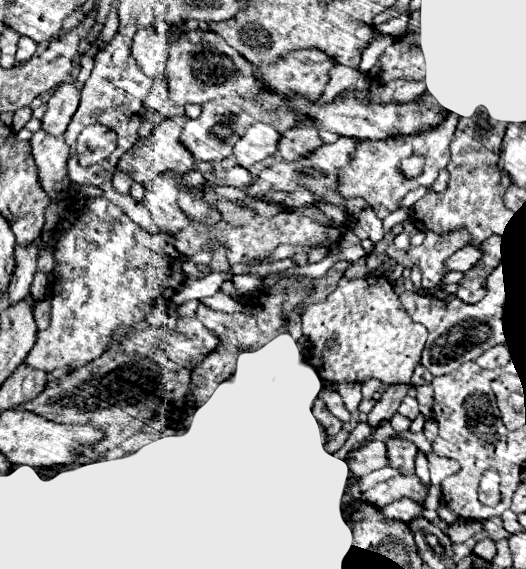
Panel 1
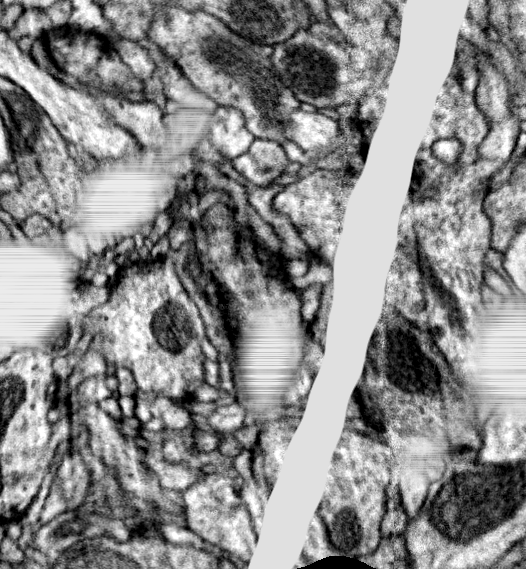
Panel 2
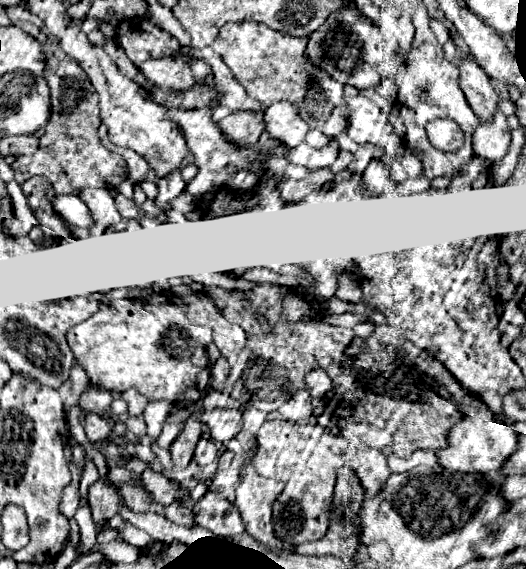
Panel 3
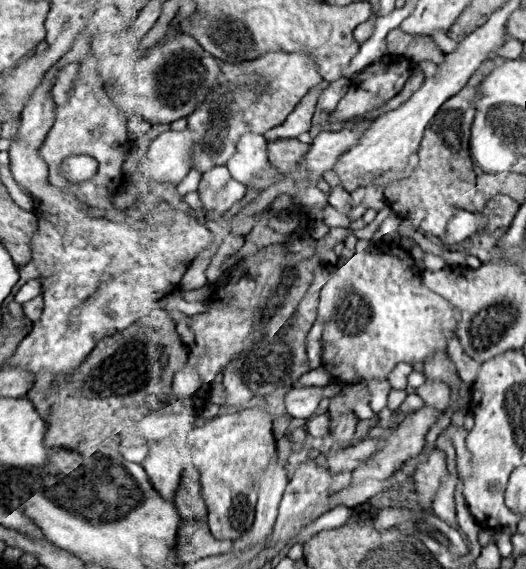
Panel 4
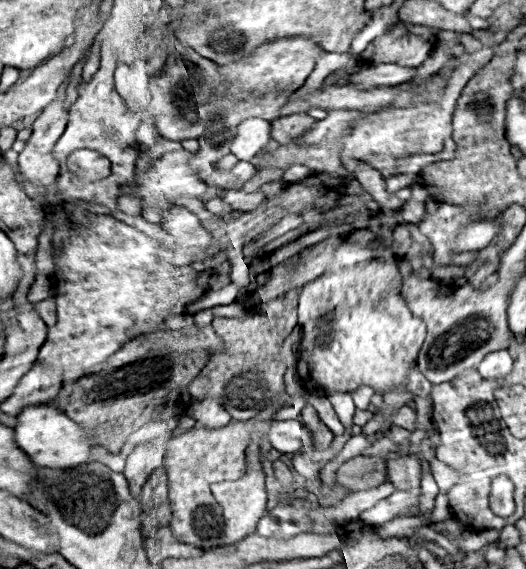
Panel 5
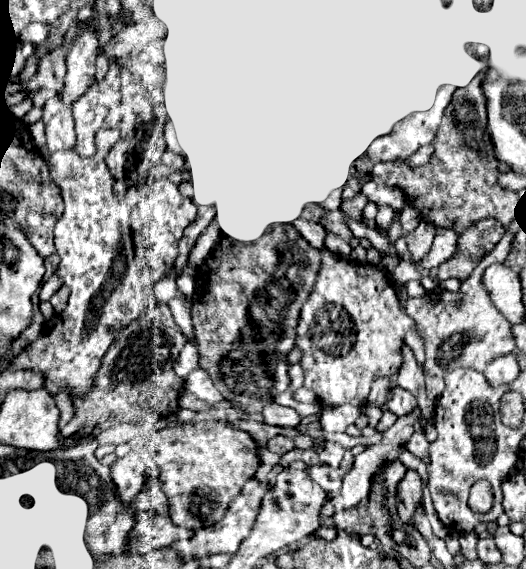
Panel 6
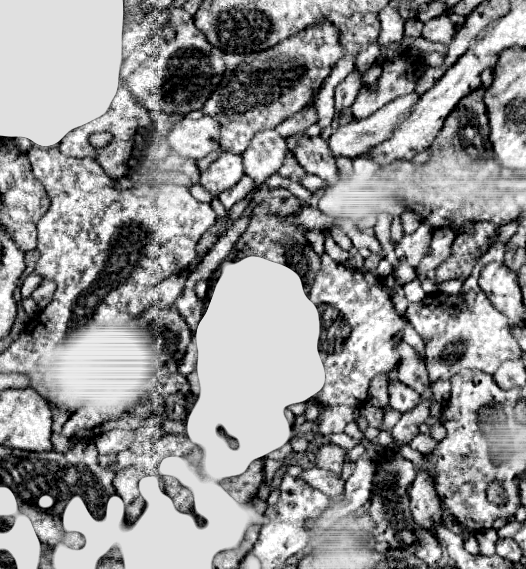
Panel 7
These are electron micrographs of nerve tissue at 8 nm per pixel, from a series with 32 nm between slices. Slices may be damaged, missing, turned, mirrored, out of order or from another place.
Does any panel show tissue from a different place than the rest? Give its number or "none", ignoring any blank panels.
none

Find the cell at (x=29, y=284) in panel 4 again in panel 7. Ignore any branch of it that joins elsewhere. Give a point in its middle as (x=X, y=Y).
(x=32, y=282)

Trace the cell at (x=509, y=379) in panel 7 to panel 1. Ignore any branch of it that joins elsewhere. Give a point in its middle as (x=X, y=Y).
(x=498, y=357)

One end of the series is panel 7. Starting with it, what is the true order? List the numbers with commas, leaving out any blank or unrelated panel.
7, 6, 2, 4, 3, 5, 1

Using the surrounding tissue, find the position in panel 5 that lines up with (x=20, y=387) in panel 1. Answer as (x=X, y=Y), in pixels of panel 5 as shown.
(x=39, y=383)

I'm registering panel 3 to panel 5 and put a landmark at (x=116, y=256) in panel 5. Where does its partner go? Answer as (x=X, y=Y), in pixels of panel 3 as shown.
(x=442, y=275)

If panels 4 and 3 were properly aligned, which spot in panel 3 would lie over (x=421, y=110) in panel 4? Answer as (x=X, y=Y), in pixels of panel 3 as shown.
(x=104, y=78)

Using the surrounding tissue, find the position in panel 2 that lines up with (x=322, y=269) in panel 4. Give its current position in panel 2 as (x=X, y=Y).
(x=164, y=263)

